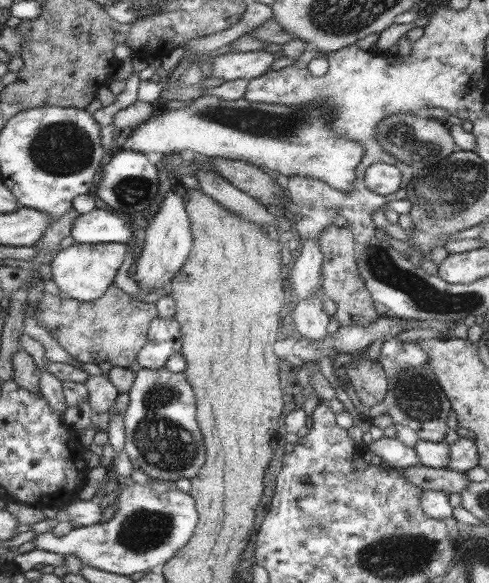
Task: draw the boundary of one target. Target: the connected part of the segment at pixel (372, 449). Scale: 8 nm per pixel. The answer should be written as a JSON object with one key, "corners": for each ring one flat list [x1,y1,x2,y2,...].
{"corners":[[380,438,374,440,367,447,364,447,371,456,376,455,381,462,386,462,389,469,418,466,419,461,413,448,405,446,396,438]]}

